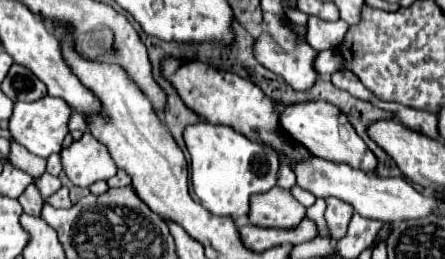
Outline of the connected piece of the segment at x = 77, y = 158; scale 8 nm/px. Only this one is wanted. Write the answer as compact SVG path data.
M85 132L81 140L73 142L67 150L61 150L61 160L63 172L75 186L91 186L117 174L117 166L107 146L95 140L89 132Z

